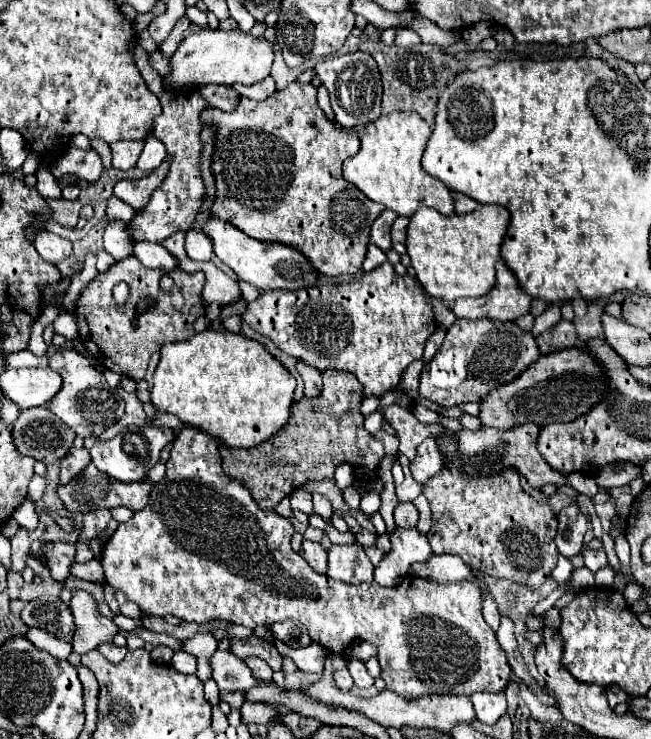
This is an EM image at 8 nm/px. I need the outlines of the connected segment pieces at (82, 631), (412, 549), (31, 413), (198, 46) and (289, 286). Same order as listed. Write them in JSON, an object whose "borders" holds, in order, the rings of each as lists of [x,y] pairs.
{"borders":[[[[74,591],[72,595],[74,597],[70,603],[70,609],[76,625],[72,651],[76,651],[78,655],[84,655],[102,643],[110,643],[118,633],[116,623],[98,613],[96,601],[92,599],[90,593]]],[[[396,529],[390,535],[392,551],[374,567],[374,581],[382,587],[398,585],[410,563],[426,563],[432,557],[428,537],[416,529]]],[[[34,407],[20,411],[12,427],[12,439],[22,455],[50,465],[66,457],[76,435],[46,407]]],[[[200,29],[198,33],[188,35],[178,51],[172,57],[172,75],[164,77],[164,85],[172,89],[202,87],[208,83],[214,85],[234,85],[244,83],[252,85],[270,75],[274,61],[274,47],[264,37],[252,37],[240,29],[222,31],[222,29]]],[[[208,217],[206,223],[202,225],[202,229],[214,243],[214,255],[222,263],[226,263],[238,275],[238,279],[258,287],[260,291],[268,291],[268,289],[298,291],[298,289],[316,285],[316,281],[320,277],[316,273],[316,269],[312,269],[310,261],[306,261],[306,257],[302,257],[302,253],[298,253],[298,249],[294,251],[294,247],[252,239],[246,233],[242,233],[240,229],[236,229],[234,225],[226,223],[226,221],[218,221],[214,217]]]]}

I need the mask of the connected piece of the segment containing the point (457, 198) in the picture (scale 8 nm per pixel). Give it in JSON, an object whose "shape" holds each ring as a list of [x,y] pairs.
{"shape":[[[452,193],[452,199],[454,199],[454,213],[456,215],[464,215],[464,213],[470,213],[472,209],[478,207],[478,203],[462,193]]]}

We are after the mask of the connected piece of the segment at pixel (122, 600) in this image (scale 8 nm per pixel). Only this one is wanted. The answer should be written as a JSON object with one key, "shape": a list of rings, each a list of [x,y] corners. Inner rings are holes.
{"shape":[[[116,593],[116,599],[118,599],[118,605],[120,605],[120,613],[122,615],[133,619],[140,619],[142,617],[143,613],[140,608],[135,603],[127,600],[123,593]]]}

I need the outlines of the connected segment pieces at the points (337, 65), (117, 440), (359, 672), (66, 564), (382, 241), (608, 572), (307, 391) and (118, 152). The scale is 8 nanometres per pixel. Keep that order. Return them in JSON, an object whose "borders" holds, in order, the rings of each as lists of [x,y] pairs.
{"borders":[[[[354,51],[342,57],[330,57],[326,61],[320,61],[314,67],[320,83],[330,93],[330,105],[336,115],[336,121],[342,127],[354,127],[354,125],[368,125],[374,119],[380,117],[380,103],[382,103],[382,79],[380,71],[376,67],[376,61],[372,55]]],[[[130,425],[124,431],[120,431],[114,439],[110,441],[96,441],[94,447],[90,449],[90,457],[92,463],[106,475],[124,481],[124,483],[132,483],[132,481],[142,481],[146,479],[146,473],[150,467],[154,467],[160,461],[160,451],[166,443],[170,443],[174,439],[172,429],[168,427],[136,427]]],[[[358,659],[348,661],[348,669],[350,669],[350,675],[354,679],[354,685],[358,685],[362,689],[374,685],[374,679],[368,675],[368,671],[366,671],[366,667],[364,667],[362,661],[358,661]]],[[[46,543],[42,545],[42,553],[48,561],[52,579],[64,581],[70,575],[70,565],[74,563],[76,543]]],[[[384,209],[382,215],[372,223],[370,227],[370,243],[380,247],[384,253],[390,251],[390,225],[394,221],[396,213],[392,209]]],[[[604,567],[604,569],[600,569],[600,571],[594,575],[594,579],[596,579],[596,585],[612,587],[612,581],[614,581],[614,571],[612,571],[612,567]]],[[[298,361],[296,363],[296,369],[304,381],[304,395],[308,397],[314,397],[316,393],[322,391],[322,377],[320,377],[320,371],[314,369],[314,367],[306,367],[304,361]]],[[[116,141],[110,145],[112,147],[112,167],[116,169],[130,169],[136,165],[142,149],[144,149],[144,141]]]]}

